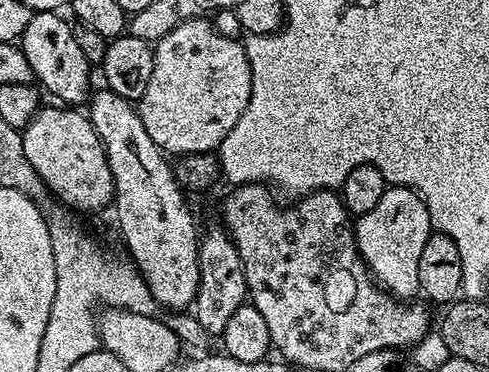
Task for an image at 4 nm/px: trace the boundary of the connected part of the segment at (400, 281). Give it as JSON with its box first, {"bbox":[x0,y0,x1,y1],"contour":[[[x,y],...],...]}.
{"bbox":[353,185,434,299],"contour":[[[405,185],[388,186],[375,211],[367,211],[362,217],[356,218],[353,230],[357,250],[361,252],[361,258],[365,260],[369,272],[385,292],[398,299],[413,299],[418,296],[421,287],[419,259],[432,232],[434,227],[431,215],[423,199],[415,189],[408,189]]]}

